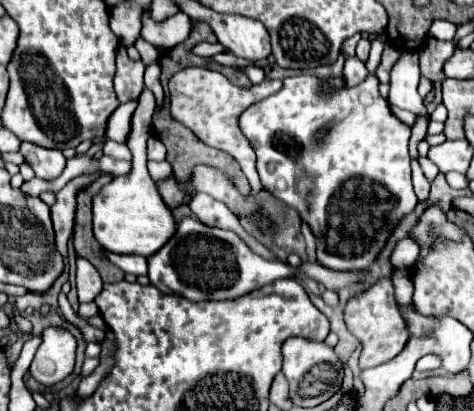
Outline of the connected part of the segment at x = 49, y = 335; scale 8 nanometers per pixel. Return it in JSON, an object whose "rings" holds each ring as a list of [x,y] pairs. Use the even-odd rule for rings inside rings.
{"rings":[[[46,328],[42,332],[42,344],[36,350],[30,372],[38,382],[52,386],[72,372],[74,358],[76,338],[66,328]]]}

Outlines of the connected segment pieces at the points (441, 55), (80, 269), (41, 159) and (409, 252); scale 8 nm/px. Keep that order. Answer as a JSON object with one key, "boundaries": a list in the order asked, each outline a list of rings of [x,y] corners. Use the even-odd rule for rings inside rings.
{"boundaries":[[[[435,38],[427,40],[429,41],[426,41],[419,51],[421,74],[433,82],[442,82],[446,79],[443,64],[454,53],[455,43],[453,41],[438,41]]],[[[82,256],[76,258],[76,288],[80,302],[90,302],[102,292],[102,278],[98,270]]],[[[30,142],[20,144],[20,154],[32,166],[36,176],[44,178],[44,180],[52,180],[52,178],[60,176],[64,166],[66,166],[66,158],[64,158],[62,152],[46,150],[46,148],[34,146]]],[[[404,238],[394,248],[392,264],[394,264],[394,268],[408,268],[408,270],[412,270],[414,262],[418,262],[418,258],[420,258],[420,244],[414,242],[412,238]]]]}

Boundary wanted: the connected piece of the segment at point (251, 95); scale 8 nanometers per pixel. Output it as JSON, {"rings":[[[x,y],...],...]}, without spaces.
{"rings":[[[184,68],[170,78],[168,88],[170,88],[172,118],[176,118],[178,122],[184,122],[204,144],[212,148],[220,148],[228,152],[230,156],[234,156],[252,186],[252,194],[260,192],[262,184],[254,166],[256,164],[254,148],[250,146],[250,140],[246,140],[246,136],[242,134],[238,126],[238,118],[254,102],[260,102],[268,98],[270,94],[278,92],[282,88],[282,80],[264,80],[262,84],[246,90],[246,88],[238,88],[230,84],[220,72],[214,72],[208,68]]]}

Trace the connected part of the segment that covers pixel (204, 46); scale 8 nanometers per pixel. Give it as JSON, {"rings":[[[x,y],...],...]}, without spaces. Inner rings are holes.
{"rings":[[[200,42],[198,46],[194,46],[194,54],[196,56],[214,56],[214,54],[218,54],[218,52],[224,52],[226,48],[222,48],[220,44],[208,44],[208,42]]]}

